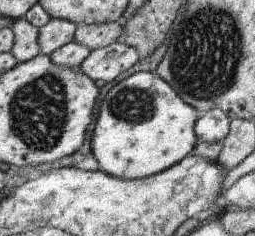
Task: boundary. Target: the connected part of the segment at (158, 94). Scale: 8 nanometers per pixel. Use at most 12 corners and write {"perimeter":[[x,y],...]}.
{"perimeter":[[156,72],[104,98],[100,171],[154,176],[193,153],[200,112]]}

